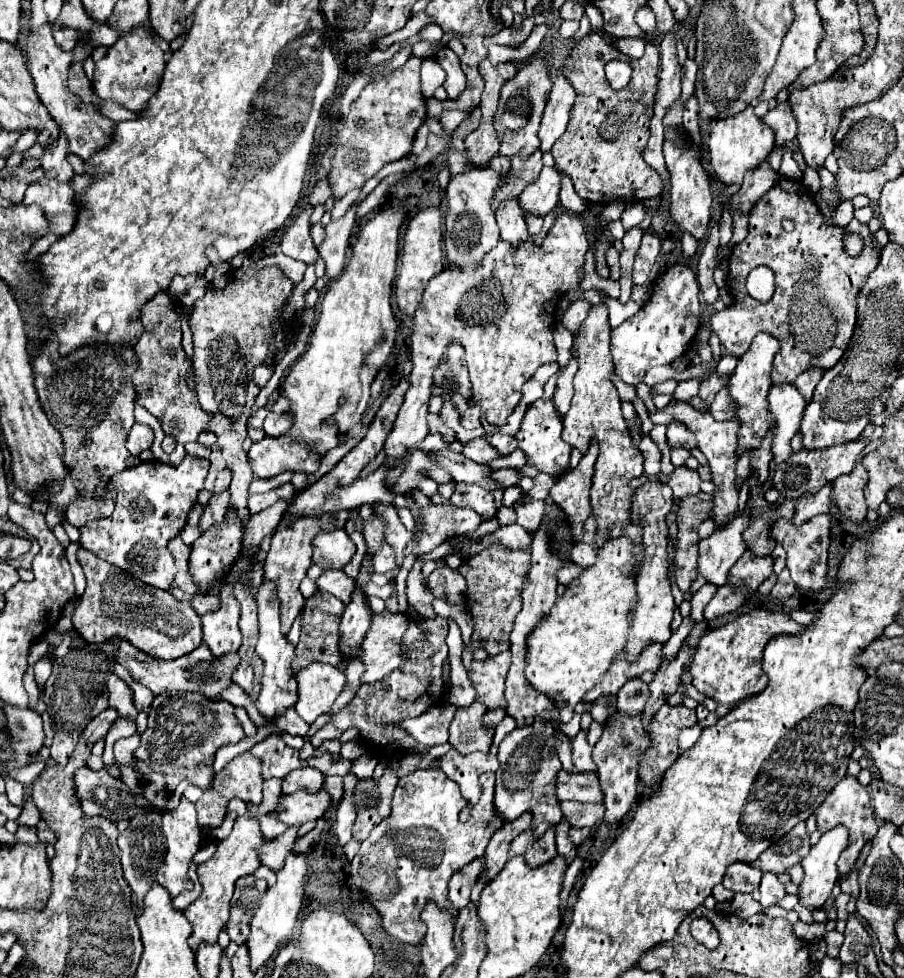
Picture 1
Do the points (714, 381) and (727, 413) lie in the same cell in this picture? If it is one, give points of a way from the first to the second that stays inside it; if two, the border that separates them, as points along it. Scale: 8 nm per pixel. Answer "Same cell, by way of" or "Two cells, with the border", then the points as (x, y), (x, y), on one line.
Two cells, with the border (709, 410), (711, 404), (714, 402), (716, 393), (718, 393), (718, 391), (720, 391), (722, 387), (728, 386)

